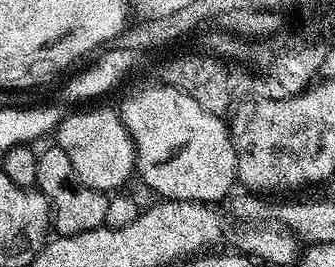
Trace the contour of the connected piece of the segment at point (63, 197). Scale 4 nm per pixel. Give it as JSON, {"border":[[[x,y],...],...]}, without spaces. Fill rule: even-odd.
{"border":[[[56,143],[50,144],[50,149],[37,153],[39,175],[36,188],[48,199],[51,210],[51,229],[58,237],[79,235],[83,231],[100,229],[105,225],[105,216],[110,198],[98,189],[87,187],[75,175],[75,167],[71,167],[71,159],[67,159],[67,151],[63,151]]]}

